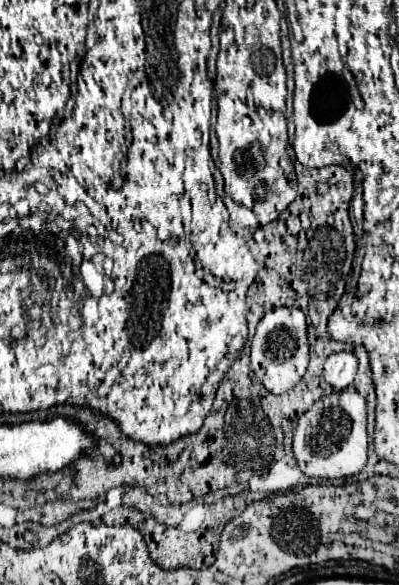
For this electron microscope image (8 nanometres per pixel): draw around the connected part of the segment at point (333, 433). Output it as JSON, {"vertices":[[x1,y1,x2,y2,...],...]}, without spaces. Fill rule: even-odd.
{"vertices":[[354,387,322,397,298,419,292,447,298,467,308,477,342,479,358,475,366,467,368,459,366,399]]}

